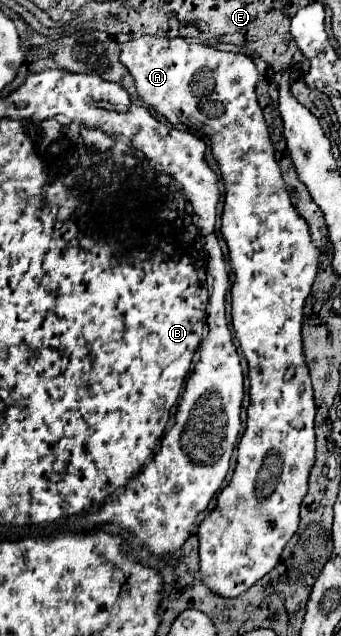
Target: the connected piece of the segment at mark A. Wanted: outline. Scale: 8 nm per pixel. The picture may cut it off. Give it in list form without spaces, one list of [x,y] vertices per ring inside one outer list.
[[[140,36],[134,38],[130,42],[122,44],[122,52],[120,52],[120,62],[128,68],[128,72],[132,74],[134,82],[136,82],[136,92],[142,104],[146,104],[154,114],[164,116],[168,122],[172,124],[186,124],[194,130],[198,130],[202,136],[206,136],[210,140],[210,150],[214,160],[218,162],[222,180],[224,180],[224,212],[222,212],[222,236],[228,244],[230,250],[230,270],[232,270],[232,328],[236,332],[236,338],[240,342],[240,348],[248,360],[248,378],[250,378],[250,406],[248,406],[248,420],[246,420],[246,430],[240,438],[238,444],[238,464],[236,470],[232,474],[232,480],[228,482],[228,486],[220,492],[218,500],[216,500],[216,508],[202,520],[200,528],[198,528],[198,538],[200,538],[200,576],[204,580],[204,584],[208,584],[208,588],[212,588],[212,592],[216,592],[218,596],[224,598],[238,598],[242,592],[246,592],[252,584],[256,584],[262,576],[266,576],[280,560],[280,554],[284,550],[284,546],[288,544],[288,540],[294,536],[296,528],[298,528],[298,514],[300,514],[300,502],[308,492],[308,476],[310,470],[314,466],[314,454],[316,454],[316,440],[314,440],[314,398],[312,398],[312,386],[310,386],[310,376],[296,376],[294,374],[294,366],[304,366],[304,354],[302,354],[302,336],[300,336],[300,328],[302,328],[302,310],[304,310],[304,302],[310,294],[314,276],[316,276],[316,268],[318,268],[318,258],[320,258],[320,250],[314,246],[312,238],[310,238],[310,228],[306,224],[306,220],[298,214],[298,210],[294,208],[290,194],[286,192],[282,174],[280,174],[280,166],[274,158],[274,146],[266,128],[266,122],[262,118],[262,108],[258,104],[256,98],[256,80],[258,80],[258,70],[252,62],[250,56],[246,54],[234,54],[234,52],[220,52],[212,46],[194,42],[190,38],[164,38],[164,36]]]

